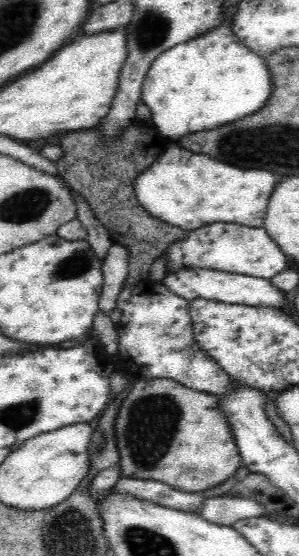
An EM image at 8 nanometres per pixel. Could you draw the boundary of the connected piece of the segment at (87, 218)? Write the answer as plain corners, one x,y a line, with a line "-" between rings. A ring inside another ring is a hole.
68,189
72,195
72,201
76,205
76,219
84,225
84,229
88,231
88,243
92,247
92,251
96,251
98,259
104,263
106,253
110,251
110,247
114,245
106,227
100,223
100,219
96,217
96,213
90,209
90,205
84,201
84,197
80,193
76,193
74,189

